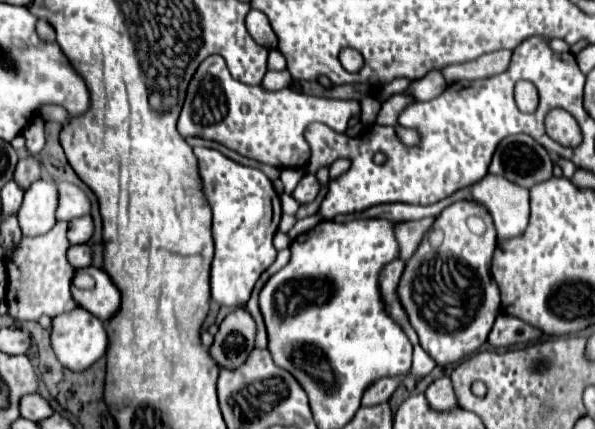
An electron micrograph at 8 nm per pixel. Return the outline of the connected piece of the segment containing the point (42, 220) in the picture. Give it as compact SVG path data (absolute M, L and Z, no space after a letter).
M51 178L37 180L23 198L21 210L17 212L19 228L23 236L41 236L55 226L57 188Z

